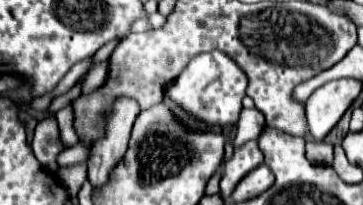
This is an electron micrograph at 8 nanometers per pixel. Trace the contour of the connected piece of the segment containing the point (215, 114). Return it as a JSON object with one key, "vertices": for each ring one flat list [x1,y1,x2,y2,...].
{"vertices":[[210,51,196,55,186,65,186,69,176,79,176,85,168,91,168,97,172,97,178,105,182,105,198,119,222,127,238,121,238,115,242,111,242,97,246,95,246,85,248,85,246,75,226,53]]}

